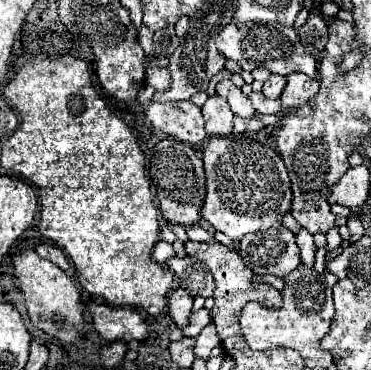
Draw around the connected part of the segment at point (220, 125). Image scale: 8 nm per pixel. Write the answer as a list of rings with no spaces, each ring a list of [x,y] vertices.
[[[219,96],[207,98],[201,108],[205,118],[205,130],[209,136],[231,136],[233,132],[233,112],[225,100]]]

